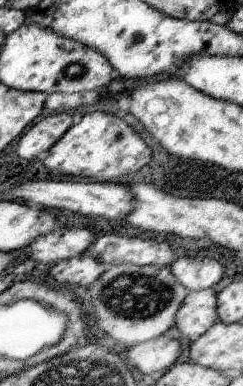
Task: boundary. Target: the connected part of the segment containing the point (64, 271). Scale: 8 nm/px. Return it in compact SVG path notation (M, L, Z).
M74 256L68 260L60 260L54 266L50 266L48 274L58 282L58 284L68 284L70 288L76 284L90 284L90 276L98 278L102 272L106 272L108 266L100 266L98 262L86 258L86 256Z

